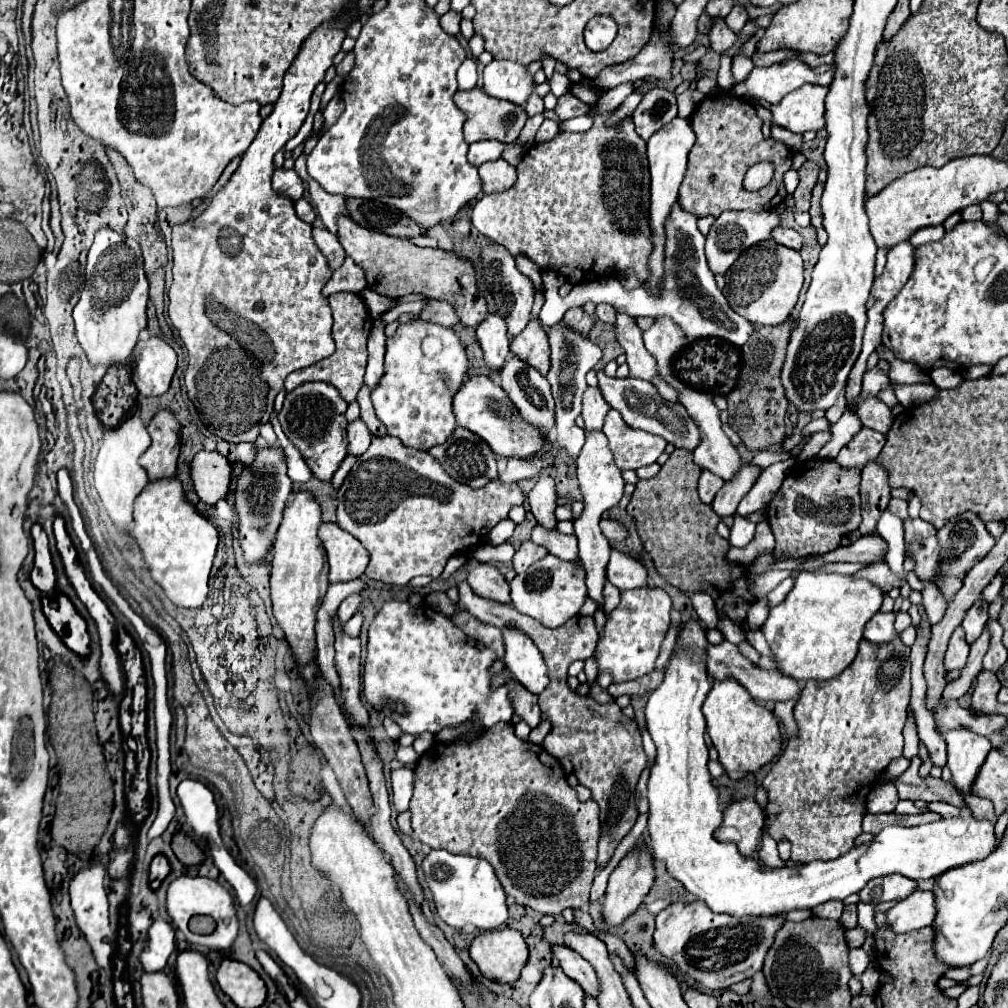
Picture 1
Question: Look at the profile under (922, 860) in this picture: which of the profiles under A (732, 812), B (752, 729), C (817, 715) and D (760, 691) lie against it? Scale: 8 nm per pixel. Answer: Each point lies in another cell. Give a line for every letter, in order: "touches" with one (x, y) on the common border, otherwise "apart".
A: touches (728, 841)
B: touches (702, 705)
C: touches (826, 860)
D: touches (706, 664)

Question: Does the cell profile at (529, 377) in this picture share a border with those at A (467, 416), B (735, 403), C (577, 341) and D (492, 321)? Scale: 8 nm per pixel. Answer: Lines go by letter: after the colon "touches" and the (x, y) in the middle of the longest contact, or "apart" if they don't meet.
A: touches (518, 411)
B: apart
C: touches (553, 399)
D: touches (503, 366)

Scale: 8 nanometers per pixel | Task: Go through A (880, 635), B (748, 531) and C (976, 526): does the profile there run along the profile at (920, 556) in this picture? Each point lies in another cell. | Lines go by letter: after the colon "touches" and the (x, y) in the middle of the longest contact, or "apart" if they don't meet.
A: apart
B: apart
C: touches (939, 555)

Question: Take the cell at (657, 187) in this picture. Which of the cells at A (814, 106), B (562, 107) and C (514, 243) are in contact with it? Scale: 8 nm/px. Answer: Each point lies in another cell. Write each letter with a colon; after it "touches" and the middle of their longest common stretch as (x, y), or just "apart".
A: apart
B: apart
C: touches (649, 212)

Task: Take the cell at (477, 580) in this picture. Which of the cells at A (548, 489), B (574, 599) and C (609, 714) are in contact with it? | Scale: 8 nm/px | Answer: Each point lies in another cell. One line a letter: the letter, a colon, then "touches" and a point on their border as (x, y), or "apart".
A: apart
B: touches (509, 593)
C: touches (485, 595)

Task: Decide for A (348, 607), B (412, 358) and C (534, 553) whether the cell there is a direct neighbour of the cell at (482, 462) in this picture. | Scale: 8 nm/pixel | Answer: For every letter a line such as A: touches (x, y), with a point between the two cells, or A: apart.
A: apart
B: touches (445, 440)
C: apart

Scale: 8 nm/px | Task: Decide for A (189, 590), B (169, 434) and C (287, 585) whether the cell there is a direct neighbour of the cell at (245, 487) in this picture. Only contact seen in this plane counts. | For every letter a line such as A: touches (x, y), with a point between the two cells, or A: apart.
A: apart
B: apart
C: touches (281, 522)

